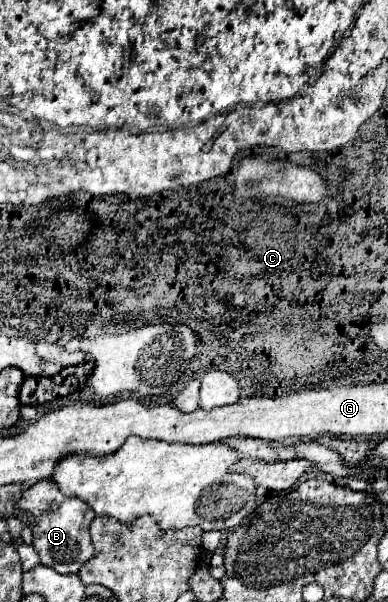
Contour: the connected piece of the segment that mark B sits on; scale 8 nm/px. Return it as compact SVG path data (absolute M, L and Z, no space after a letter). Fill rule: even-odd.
M42 480L24 492L24 496L16 502L16 510L28 516L30 530L34 536L34 550L40 556L40 564L54 568L60 574L78 572L80 566L92 556L94 548L90 542L90 522L94 520L92 508L84 504L80 498L66 498L58 492L52 480Z

